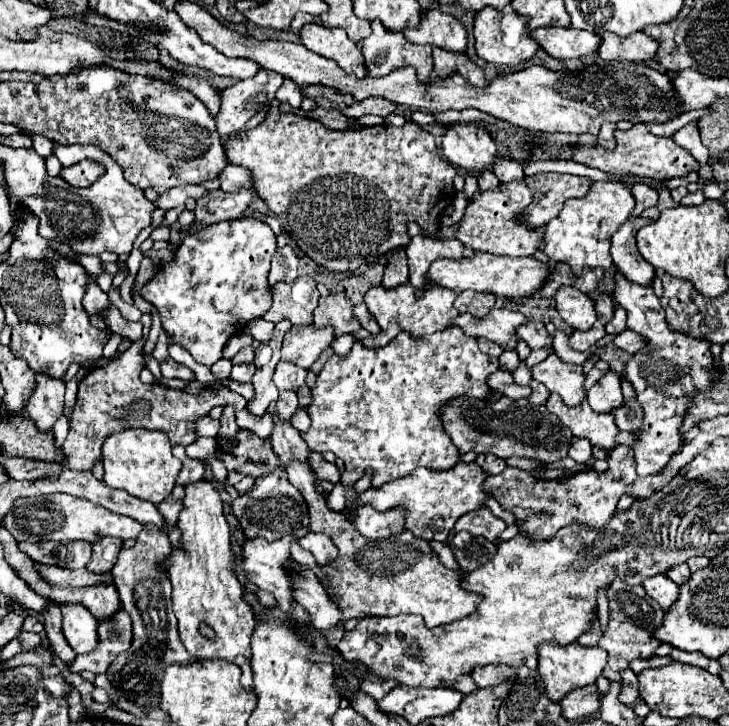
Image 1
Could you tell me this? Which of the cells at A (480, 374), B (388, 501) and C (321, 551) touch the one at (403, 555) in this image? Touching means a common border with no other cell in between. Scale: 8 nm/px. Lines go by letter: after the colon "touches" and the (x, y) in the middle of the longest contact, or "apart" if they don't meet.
A: touches (305, 442)
B: touches (416, 535)
C: touches (332, 543)

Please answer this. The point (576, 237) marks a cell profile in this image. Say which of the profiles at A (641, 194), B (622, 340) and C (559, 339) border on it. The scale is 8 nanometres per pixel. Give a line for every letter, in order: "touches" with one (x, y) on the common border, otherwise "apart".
A: touches (634, 200)
B: apart
C: apart

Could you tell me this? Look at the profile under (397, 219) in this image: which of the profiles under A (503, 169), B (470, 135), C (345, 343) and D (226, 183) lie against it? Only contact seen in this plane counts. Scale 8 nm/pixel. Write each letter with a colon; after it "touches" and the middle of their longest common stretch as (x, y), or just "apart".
A: apart
B: touches (448, 161)
C: apart
D: touches (247, 172)

